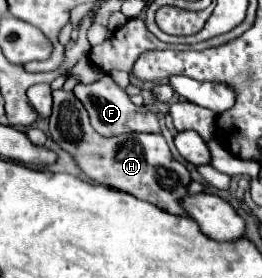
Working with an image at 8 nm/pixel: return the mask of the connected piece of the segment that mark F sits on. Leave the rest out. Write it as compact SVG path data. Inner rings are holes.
M103 75L99 81L95 81L91 85L79 83L73 89L73 93L85 105L95 131L103 137L115 137L115 135L123 135L123 133L159 133L161 131L157 115L151 113L147 107L133 105L129 95L109 75Z

